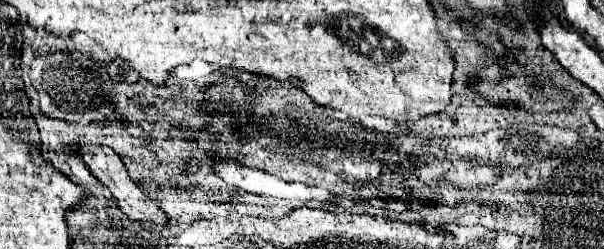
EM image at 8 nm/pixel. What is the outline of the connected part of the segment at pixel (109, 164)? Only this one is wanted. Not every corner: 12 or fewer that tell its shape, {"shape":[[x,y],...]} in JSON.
{"shape":[[79,143],[91,173],[133,221],[157,223],[123,159],[105,145]]}

